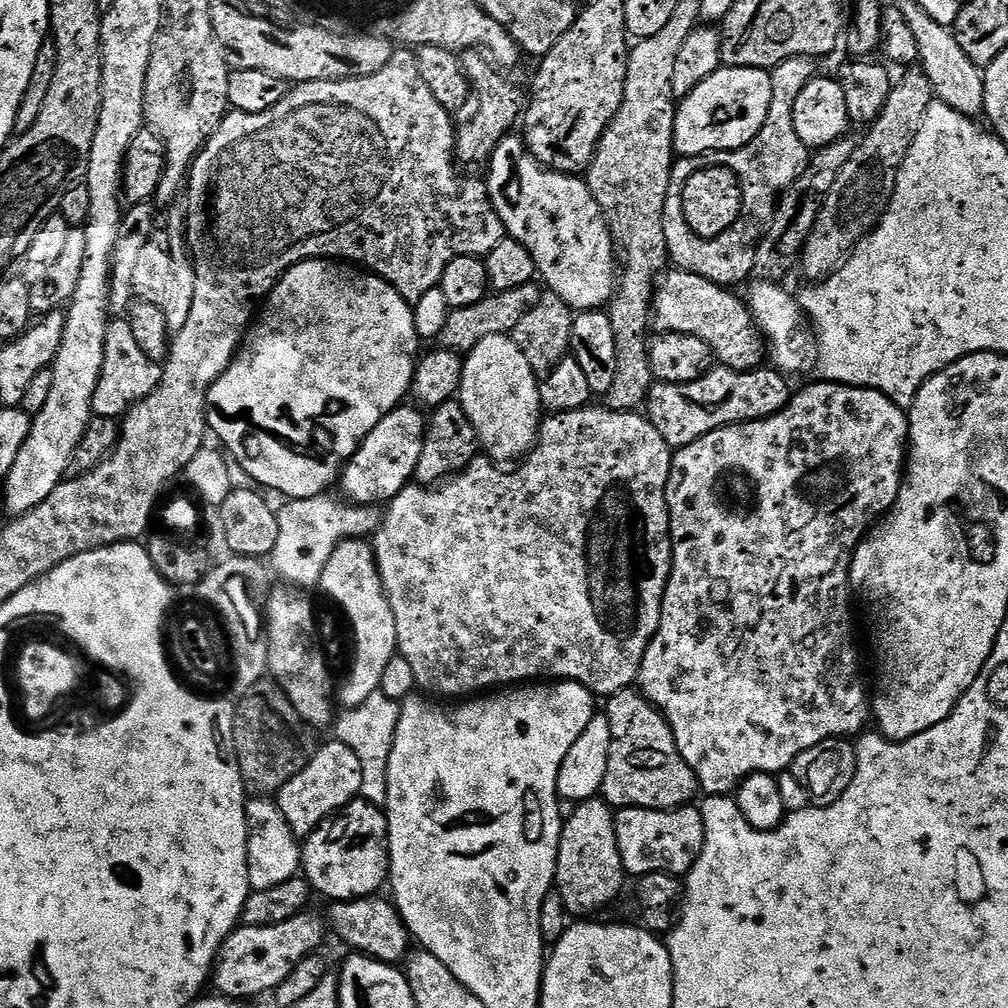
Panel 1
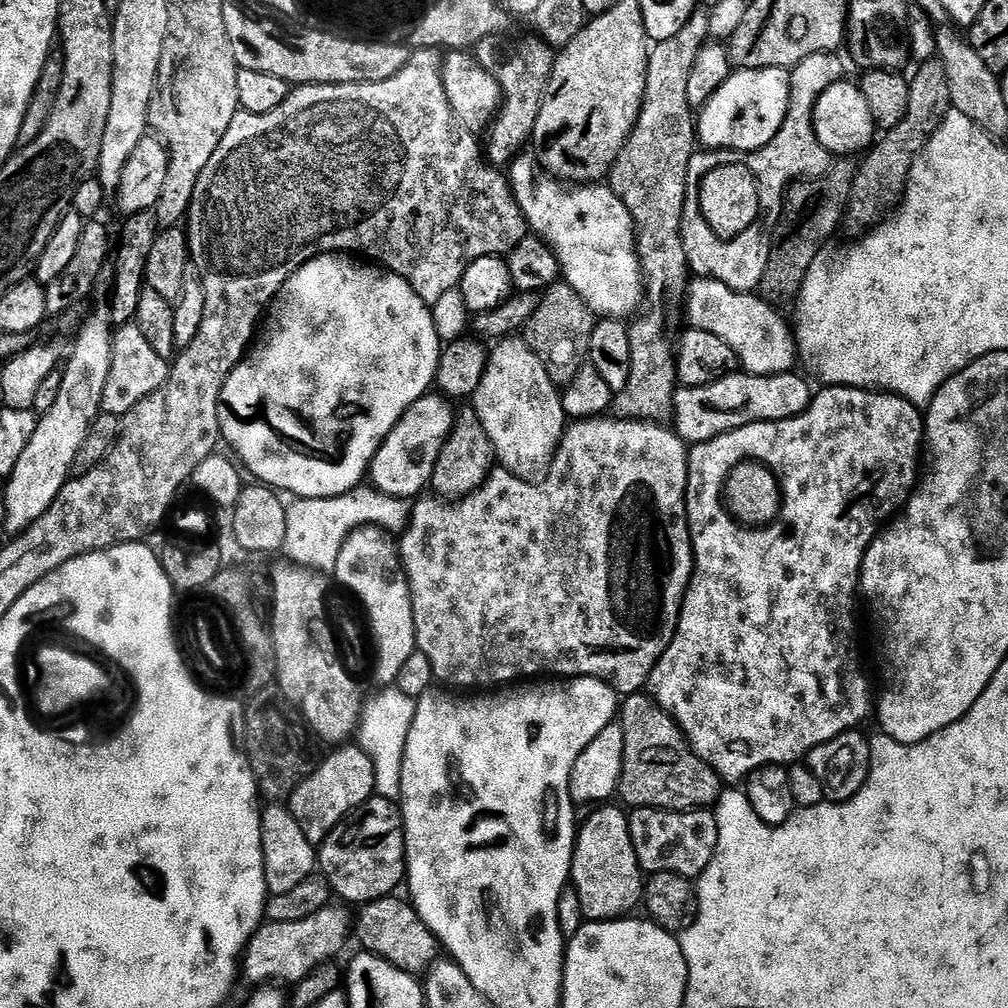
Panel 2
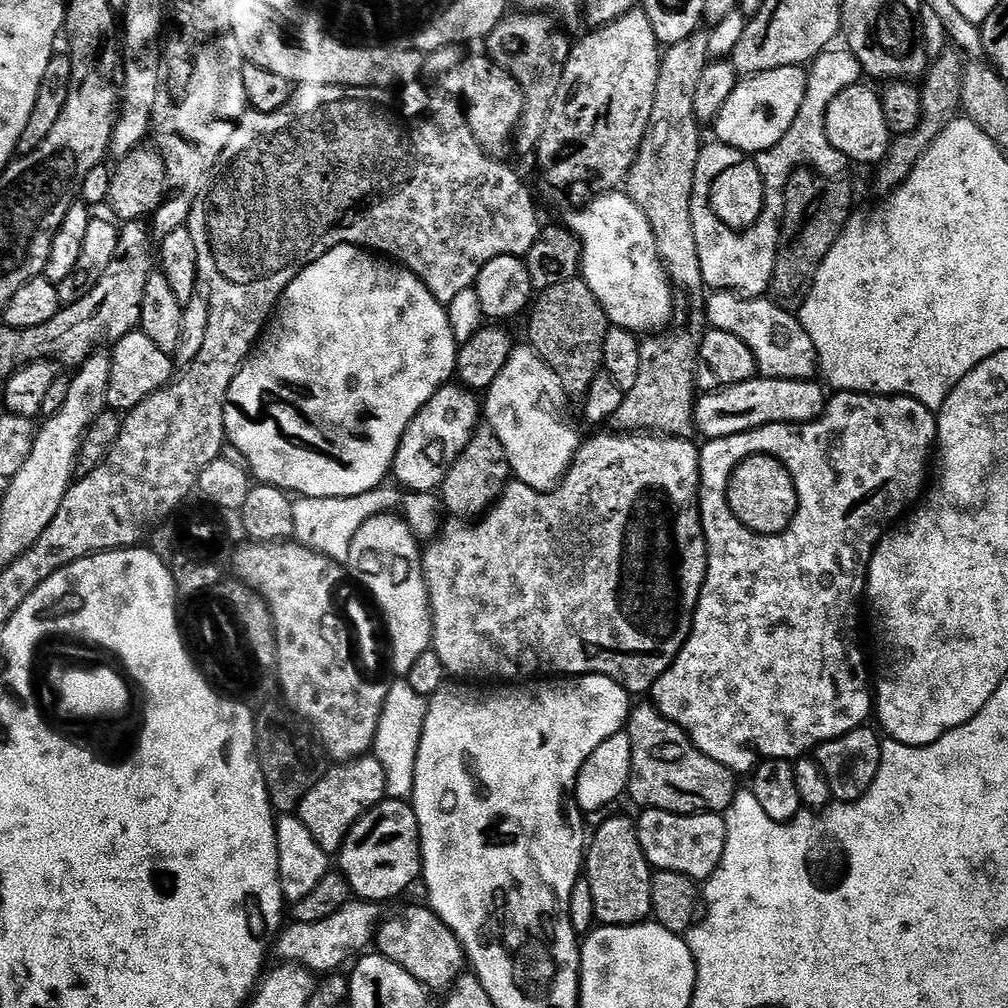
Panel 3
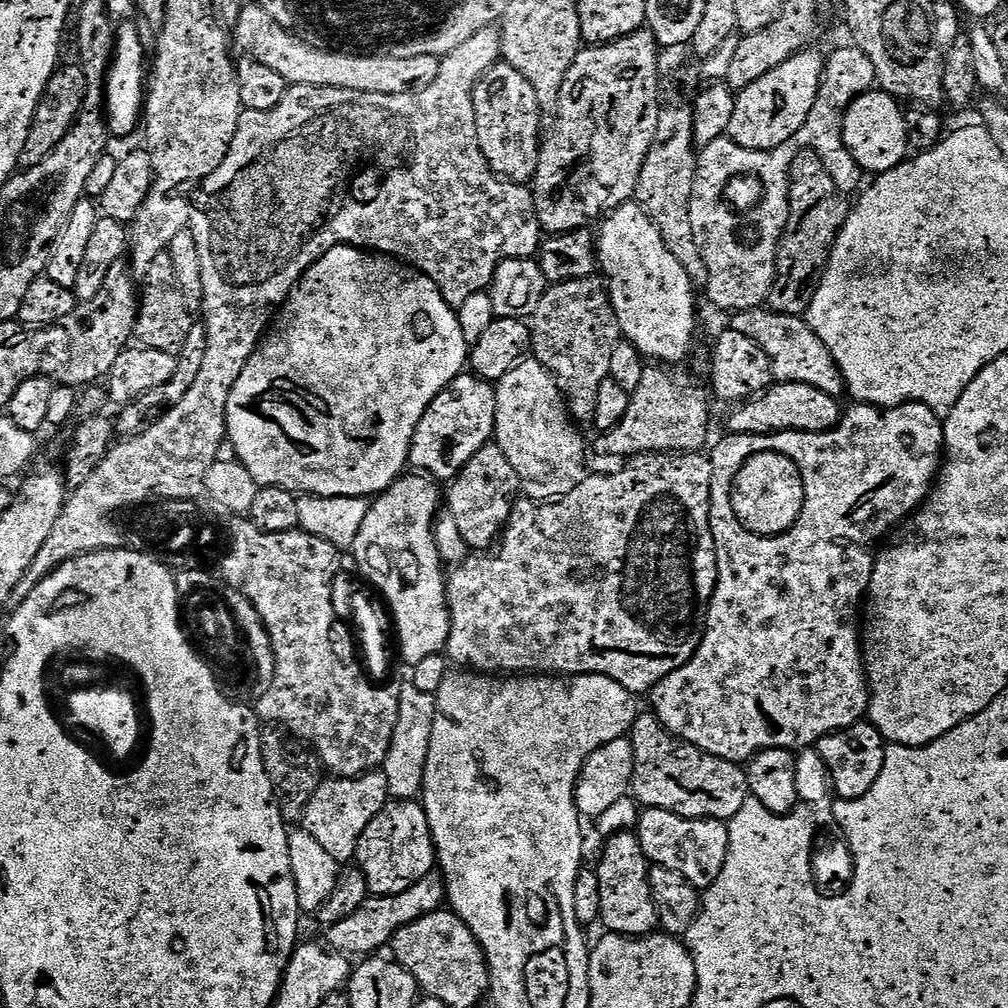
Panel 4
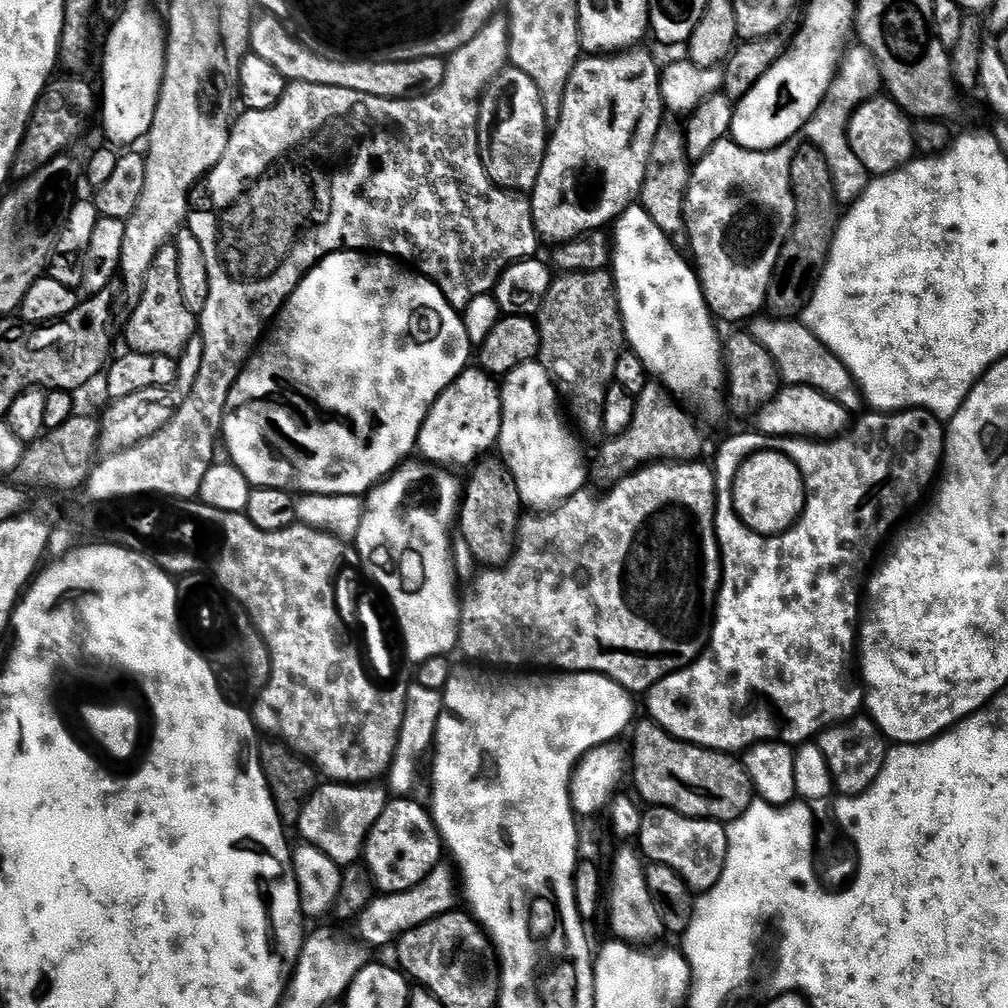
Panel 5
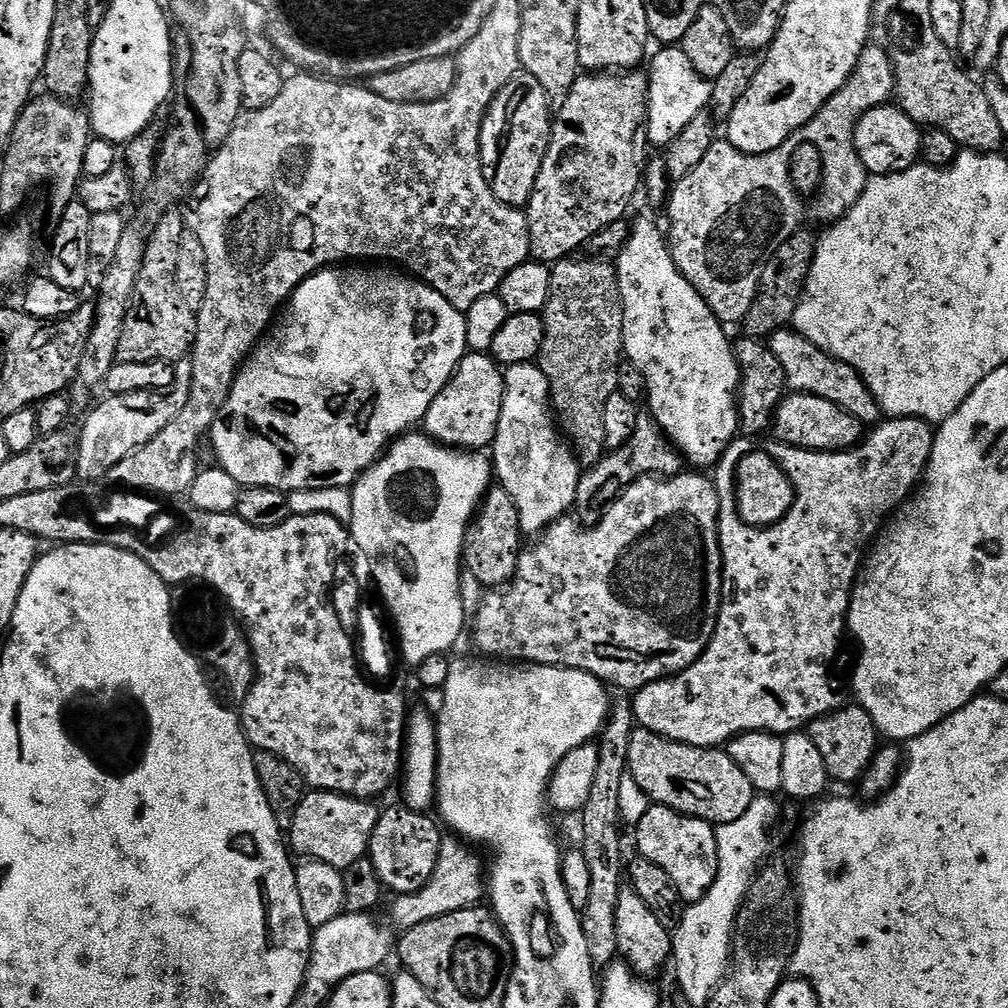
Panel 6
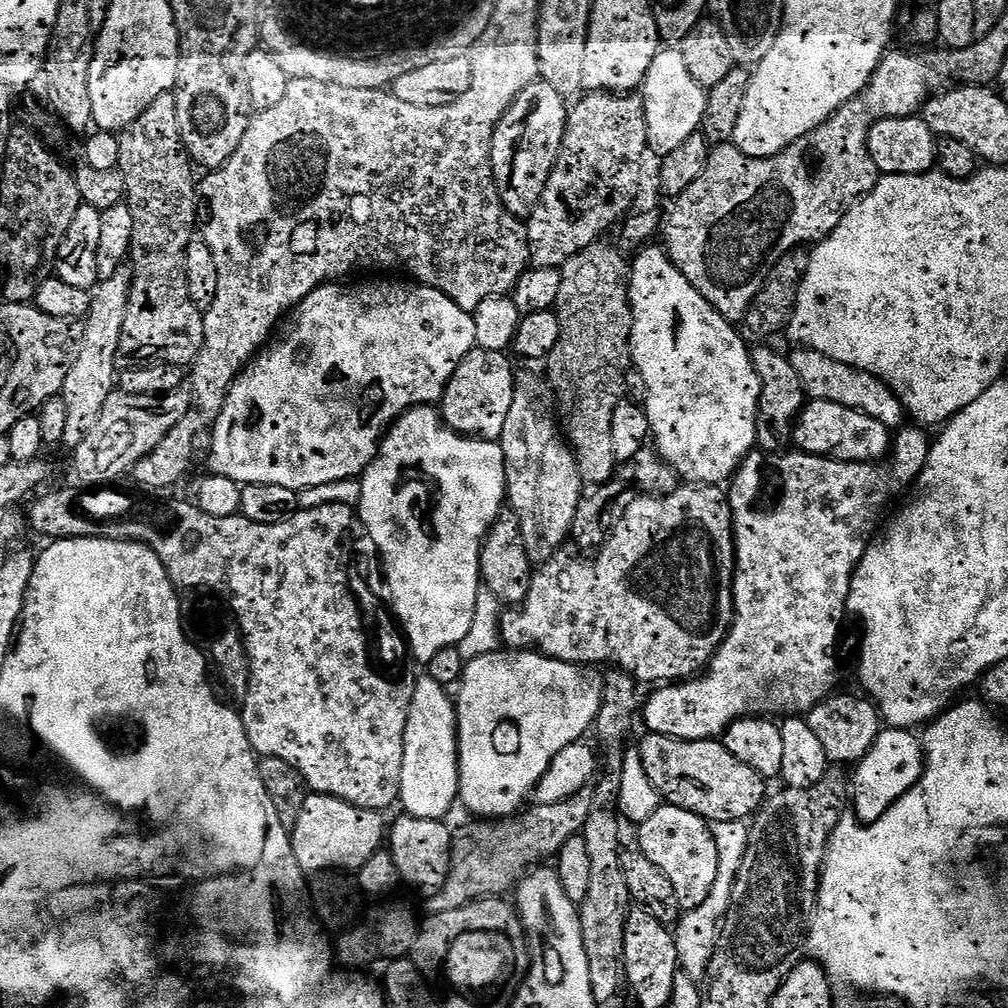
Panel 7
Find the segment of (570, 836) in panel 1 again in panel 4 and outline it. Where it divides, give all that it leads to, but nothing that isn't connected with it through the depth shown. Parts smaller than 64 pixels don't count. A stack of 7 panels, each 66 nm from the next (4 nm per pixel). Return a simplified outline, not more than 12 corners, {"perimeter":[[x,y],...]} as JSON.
{"perimeter":[[635,831],[616,832],[596,864],[600,920],[651,936],[661,913]]}

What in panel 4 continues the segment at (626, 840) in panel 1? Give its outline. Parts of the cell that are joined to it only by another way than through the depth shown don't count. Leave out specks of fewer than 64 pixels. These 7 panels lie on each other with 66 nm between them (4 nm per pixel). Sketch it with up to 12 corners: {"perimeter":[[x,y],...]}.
{"perimeter":[[644,808],[634,831],[645,858],[696,890],[728,852],[722,820]]}

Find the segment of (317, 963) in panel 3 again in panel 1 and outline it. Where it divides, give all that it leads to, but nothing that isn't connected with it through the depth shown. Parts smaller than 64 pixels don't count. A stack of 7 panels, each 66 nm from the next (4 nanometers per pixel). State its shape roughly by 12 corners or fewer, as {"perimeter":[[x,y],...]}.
{"perimeter":[[325,921],[244,924],[220,945],[224,998],[271,993],[313,955]]}

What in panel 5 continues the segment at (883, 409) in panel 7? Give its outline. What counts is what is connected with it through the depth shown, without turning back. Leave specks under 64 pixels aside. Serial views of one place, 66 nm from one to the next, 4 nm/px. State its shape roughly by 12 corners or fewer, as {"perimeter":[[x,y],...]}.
{"perimeter":[[796,318],[751,321],[785,385],[861,411],[850,370]]}

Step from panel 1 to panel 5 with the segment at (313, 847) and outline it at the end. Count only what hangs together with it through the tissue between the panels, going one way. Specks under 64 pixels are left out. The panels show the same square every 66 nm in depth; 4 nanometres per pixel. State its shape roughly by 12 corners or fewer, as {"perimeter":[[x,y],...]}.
{"perimeter":[[389,799],[362,860],[381,893],[418,886],[442,860],[431,811]]}

